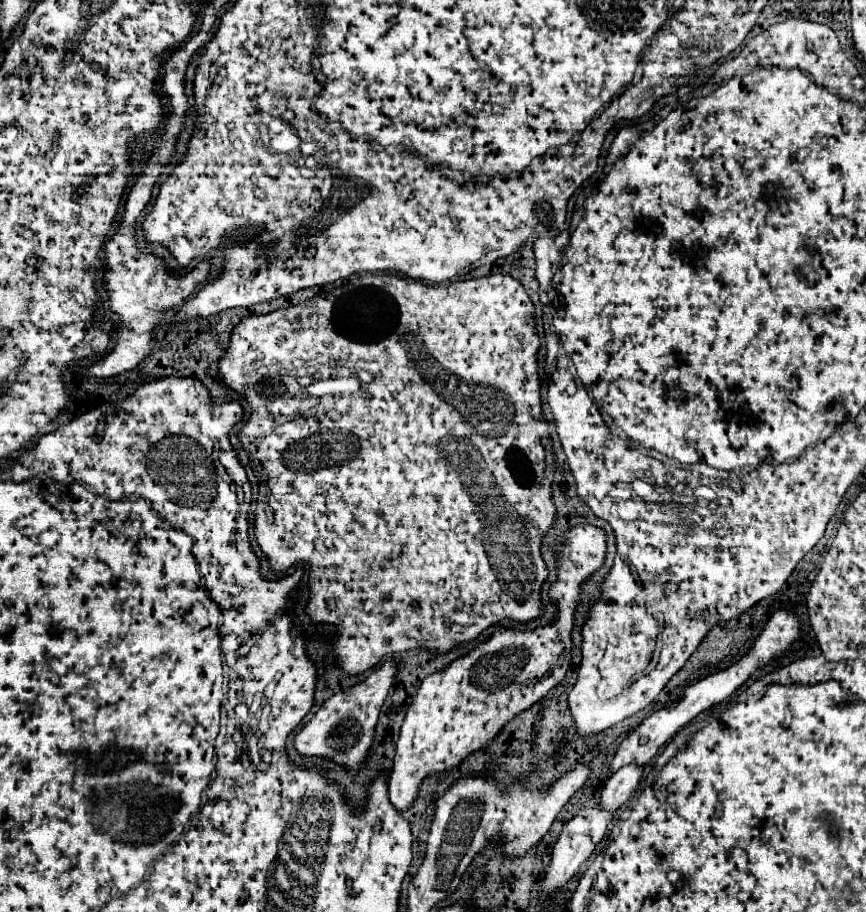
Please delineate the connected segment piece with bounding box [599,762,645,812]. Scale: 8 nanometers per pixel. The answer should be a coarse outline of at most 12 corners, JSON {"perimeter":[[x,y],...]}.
{"perimeter":[[631,762],[607,778],[601,808],[615,812],[631,798],[645,766]]}

